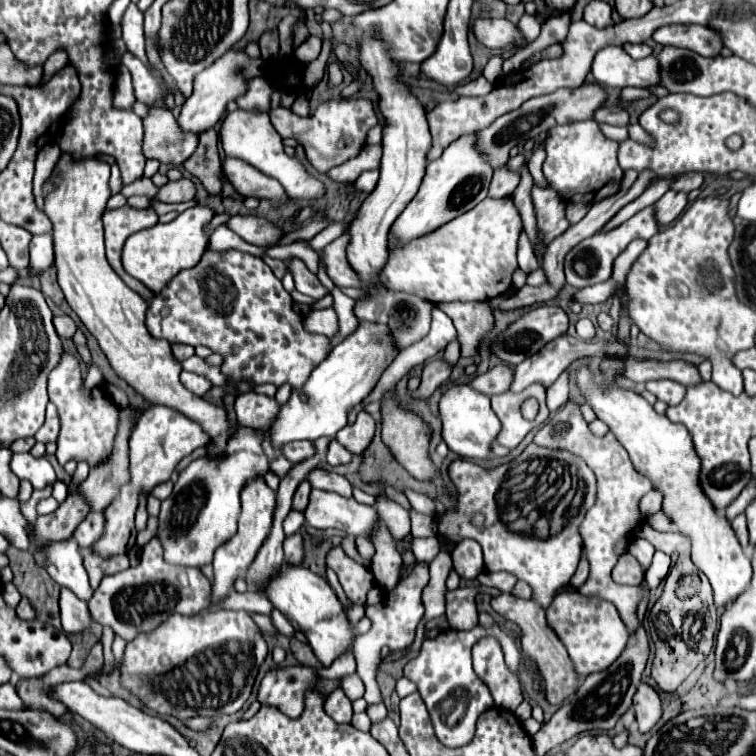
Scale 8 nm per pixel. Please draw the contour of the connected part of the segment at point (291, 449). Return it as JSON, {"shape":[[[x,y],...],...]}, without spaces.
{"shape":[[[303,440],[303,442],[291,442],[291,446],[283,446],[283,456],[289,460],[289,462],[301,462],[309,456],[315,454],[315,448],[311,442]]]}

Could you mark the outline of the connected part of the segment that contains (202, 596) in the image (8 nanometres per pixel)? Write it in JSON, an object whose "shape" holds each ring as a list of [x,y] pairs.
{"shape":[[[153,538],[143,546],[141,564],[137,568],[127,568],[113,576],[105,576],[87,604],[91,616],[99,624],[111,626],[115,634],[125,640],[133,640],[139,632],[155,630],[173,612],[199,614],[207,610],[207,594],[211,594],[211,582],[201,574],[201,570],[169,566],[163,560],[161,542]]]}

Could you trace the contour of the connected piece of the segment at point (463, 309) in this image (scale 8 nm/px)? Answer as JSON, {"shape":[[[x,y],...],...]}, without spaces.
{"shape":[[[489,301],[450,302],[437,304],[451,316],[457,330],[461,356],[469,358],[479,352],[479,344],[487,332],[493,330],[495,318]]]}

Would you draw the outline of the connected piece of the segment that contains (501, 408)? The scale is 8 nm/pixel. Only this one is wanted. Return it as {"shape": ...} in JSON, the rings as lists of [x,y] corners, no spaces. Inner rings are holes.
{"shape":[[[535,382],[535,386],[527,386],[527,390],[521,390],[519,394],[505,392],[505,394],[499,394],[499,396],[491,396],[491,408],[501,422],[501,432],[499,432],[499,438],[497,438],[497,442],[501,446],[507,446],[509,450],[515,448],[525,438],[525,434],[529,430],[539,428],[541,424],[547,422],[549,410],[545,406],[545,392],[547,392],[547,388],[539,386],[539,382]],[[529,396],[537,398],[537,402],[539,402],[539,414],[533,422],[525,422],[525,418],[519,412],[521,402]]]}

